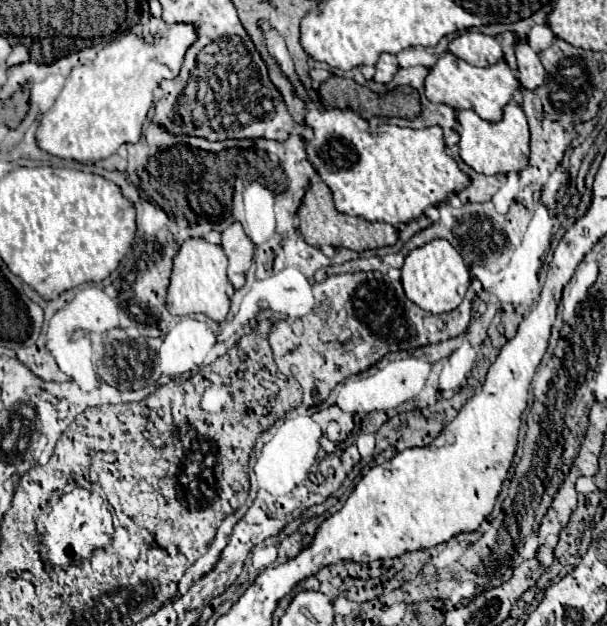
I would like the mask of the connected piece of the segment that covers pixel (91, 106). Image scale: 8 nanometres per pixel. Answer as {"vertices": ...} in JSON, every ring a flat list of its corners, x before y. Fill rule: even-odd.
{"vertices":[[177,23,167,27,159,39,125,33,109,41,95,61,75,67,65,81,63,91,37,129,39,147,61,159,99,161,113,155,121,143,137,143,151,107,153,89,161,79,177,77,183,55,195,39,193,25]]}

